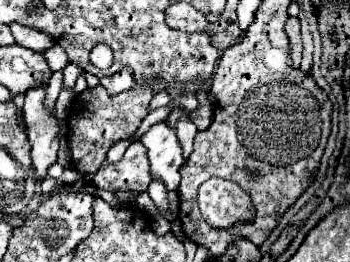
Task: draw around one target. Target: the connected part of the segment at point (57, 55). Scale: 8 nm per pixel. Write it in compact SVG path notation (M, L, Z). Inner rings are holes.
M53 45L51 49L47 49L43 57L47 59L47 65L51 71L61 71L67 65L67 53L63 51L61 45Z

